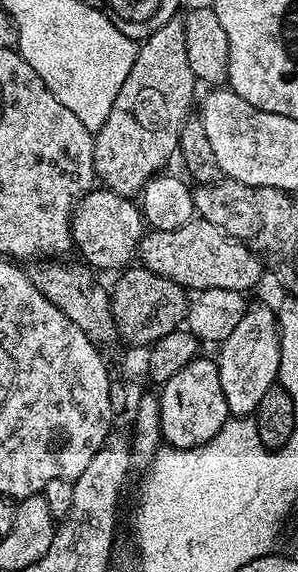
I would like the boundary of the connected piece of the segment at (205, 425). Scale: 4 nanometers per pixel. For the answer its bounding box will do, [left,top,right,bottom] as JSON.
[158,356,230,450]

